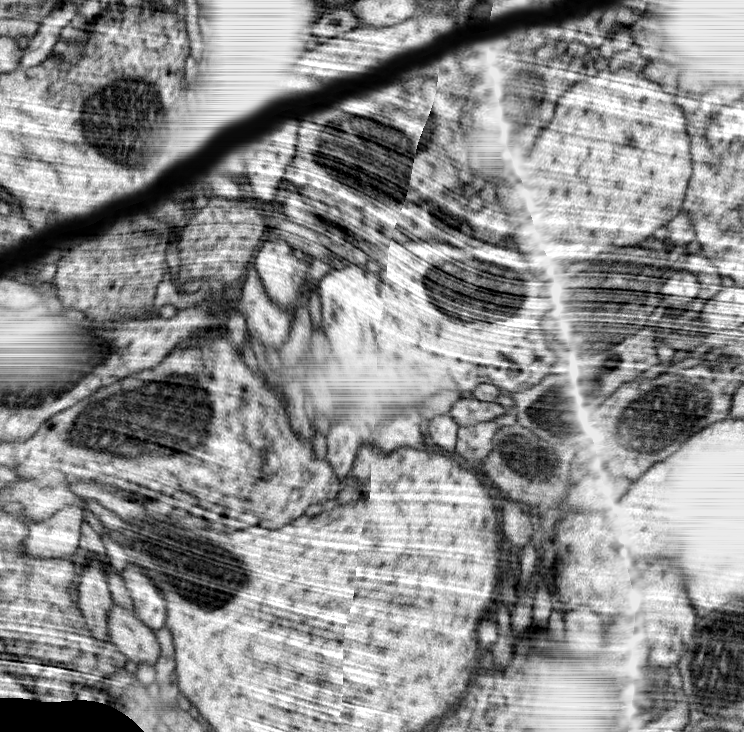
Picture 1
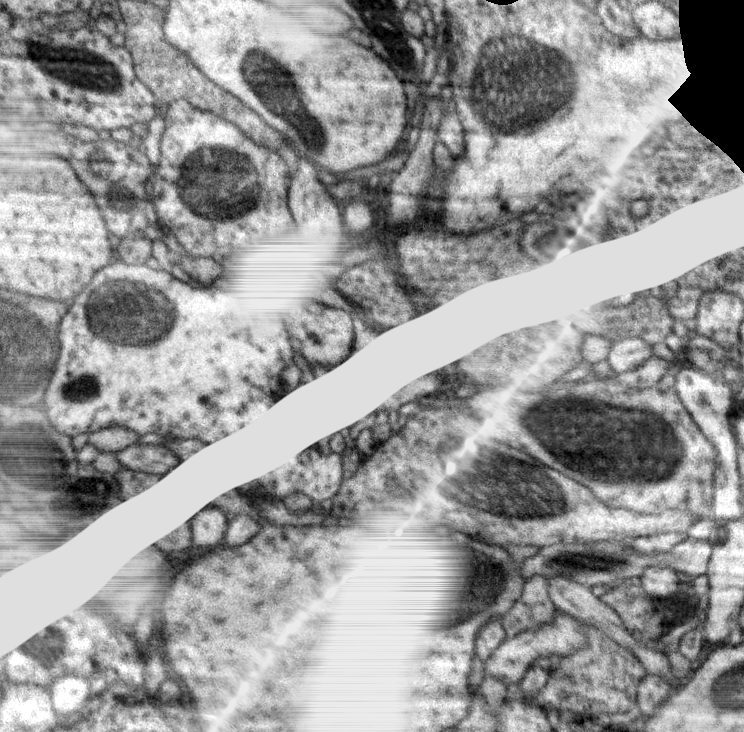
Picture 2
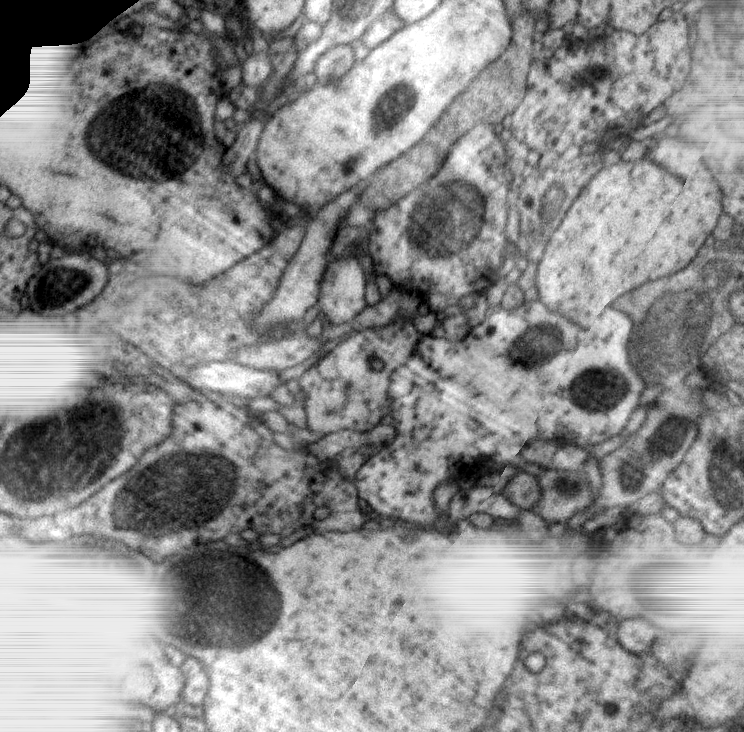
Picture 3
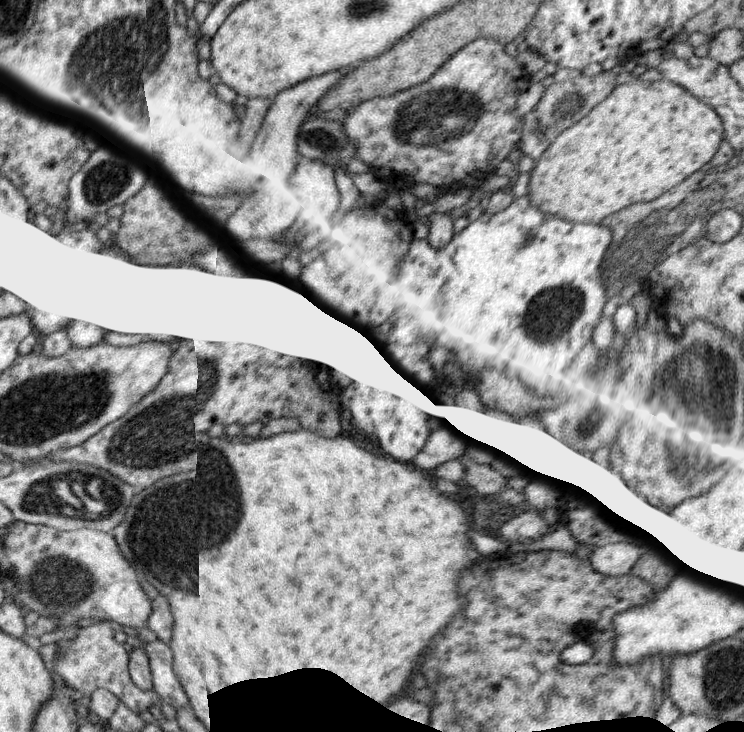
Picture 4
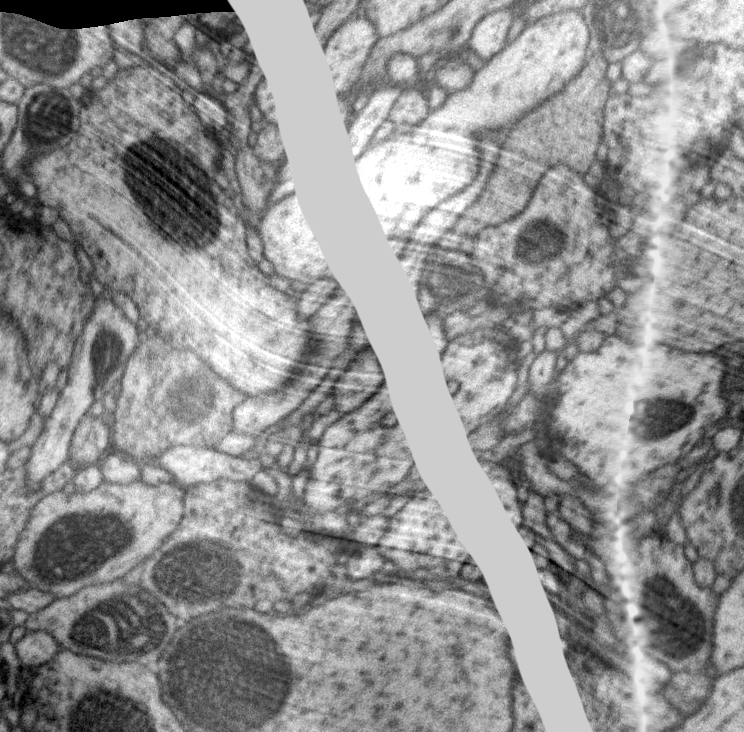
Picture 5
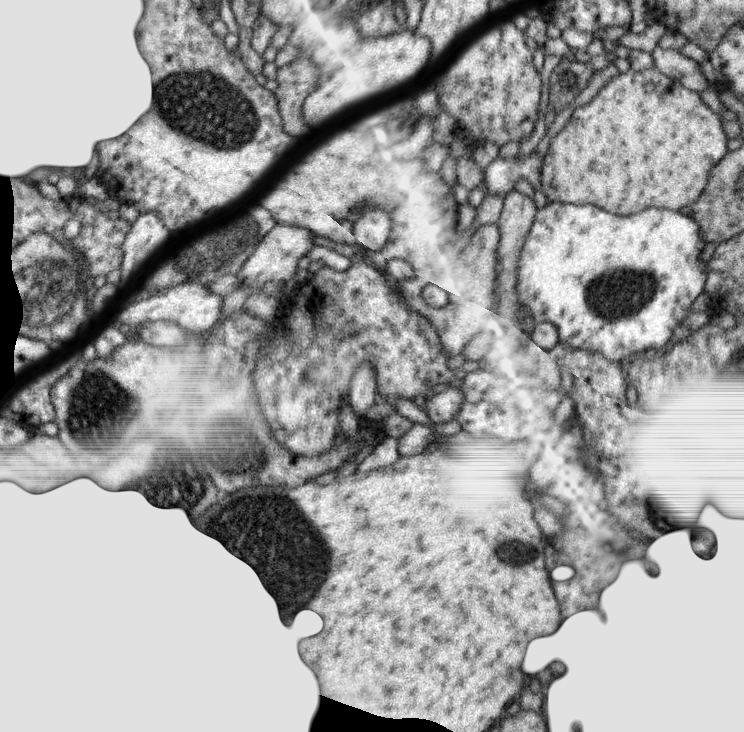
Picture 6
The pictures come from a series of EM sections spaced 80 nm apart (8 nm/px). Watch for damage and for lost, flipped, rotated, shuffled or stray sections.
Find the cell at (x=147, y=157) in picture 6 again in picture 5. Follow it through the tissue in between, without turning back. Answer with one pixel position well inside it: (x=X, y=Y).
(x=149, y=198)

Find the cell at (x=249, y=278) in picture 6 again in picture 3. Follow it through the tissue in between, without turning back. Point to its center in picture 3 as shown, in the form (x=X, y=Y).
(x=300, y=287)

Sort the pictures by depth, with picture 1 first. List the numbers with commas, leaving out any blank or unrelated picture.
1, 2, 3, 4, 5, 6

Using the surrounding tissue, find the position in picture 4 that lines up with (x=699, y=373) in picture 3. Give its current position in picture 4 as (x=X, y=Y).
(x=650, y=289)

